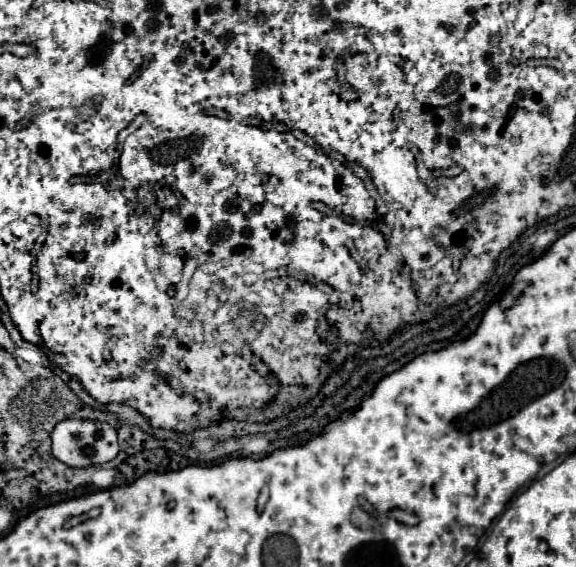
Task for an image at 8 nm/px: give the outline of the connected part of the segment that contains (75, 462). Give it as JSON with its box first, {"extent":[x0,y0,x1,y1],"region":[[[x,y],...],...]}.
{"extent":[52,419,118,467],"region":[[[64,419],[52,431],[52,455],[68,467],[88,467],[112,461],[118,455],[116,429],[106,421]]]}

